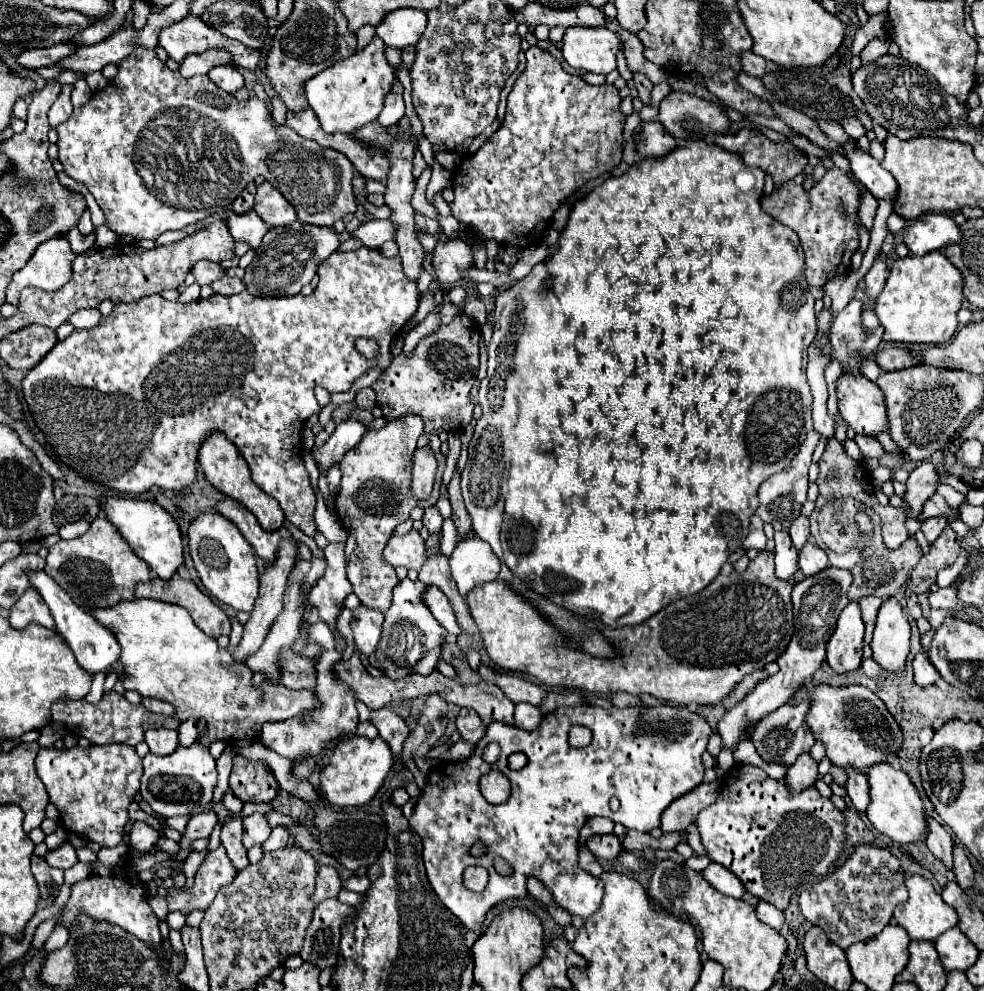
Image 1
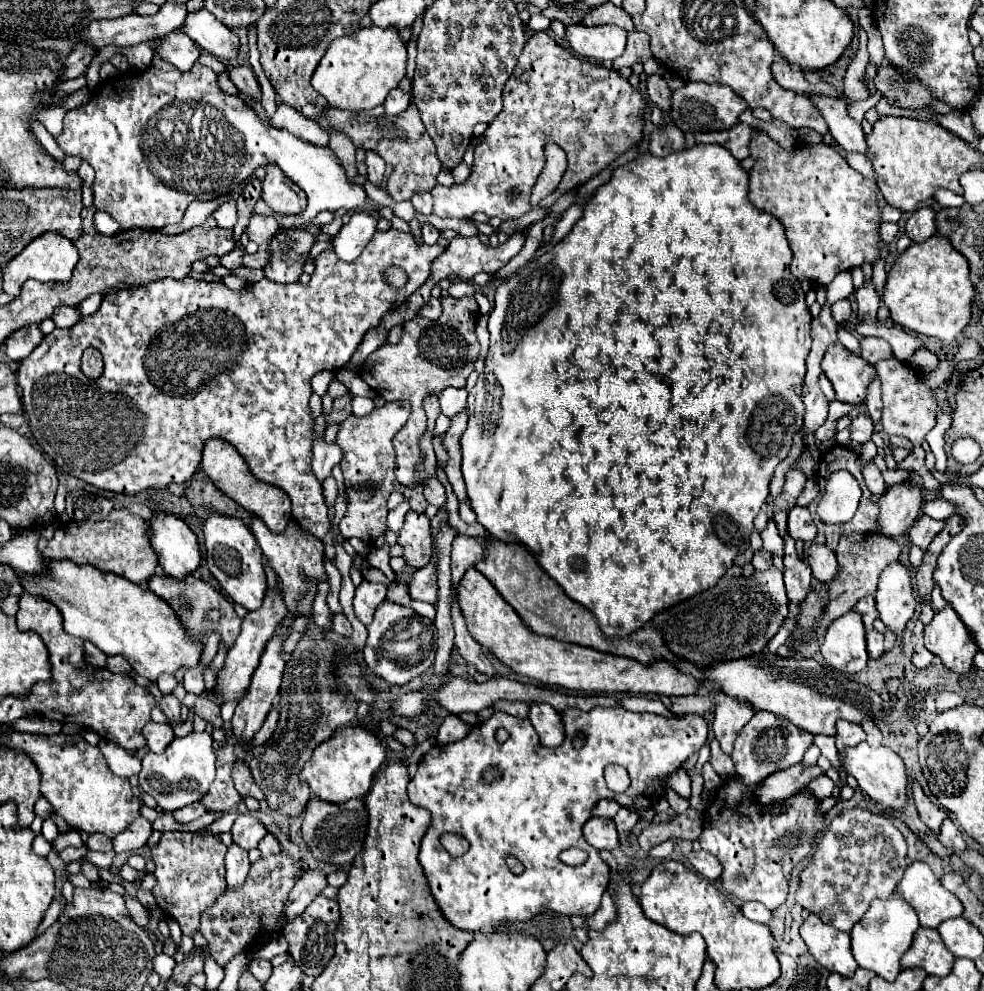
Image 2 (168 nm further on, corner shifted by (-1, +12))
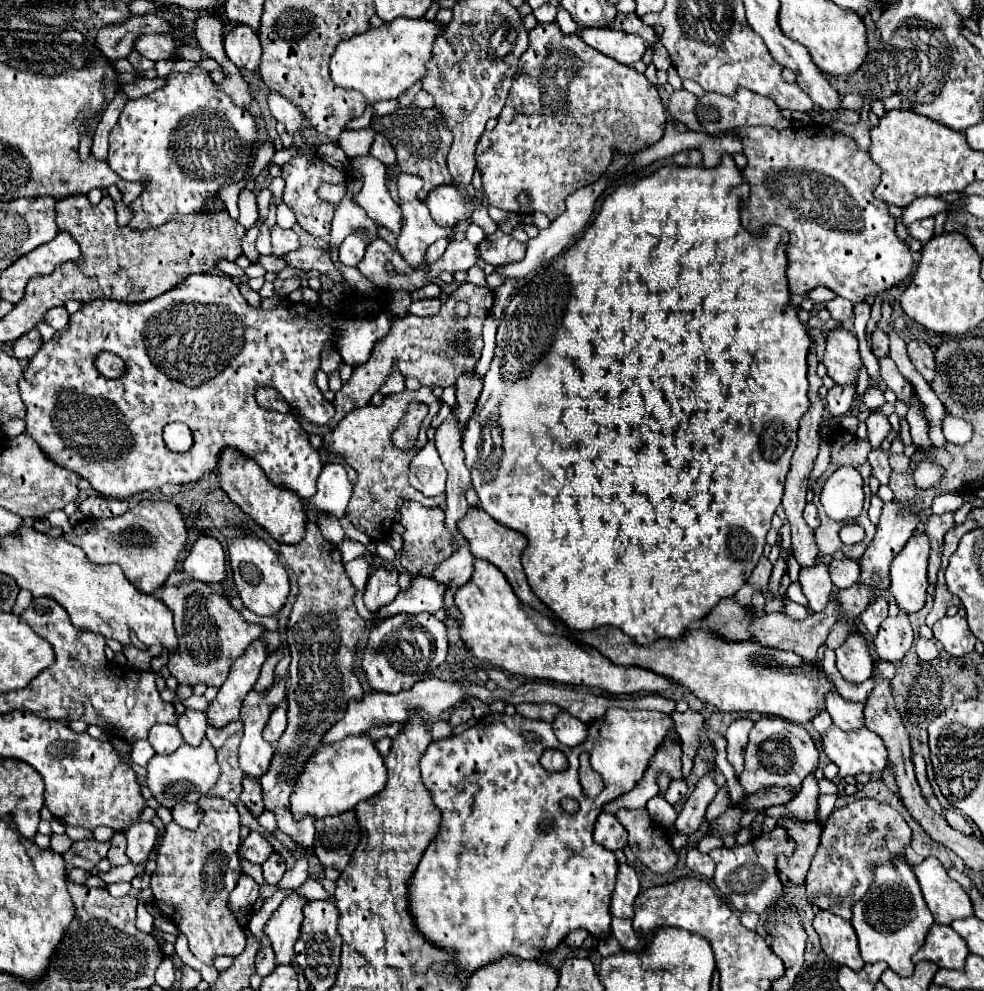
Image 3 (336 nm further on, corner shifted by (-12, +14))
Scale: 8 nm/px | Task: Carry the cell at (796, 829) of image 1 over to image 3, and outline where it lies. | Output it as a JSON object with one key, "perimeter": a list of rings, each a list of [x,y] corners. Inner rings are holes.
{"perimeter":[[[774,828],[772,832],[762,834],[756,840],[750,840],[748,844],[734,846],[734,848],[718,848],[710,850],[710,858],[716,864],[716,872],[712,876],[718,892],[732,904],[738,912],[754,912],[762,916],[768,906],[772,906],[782,894],[784,884],[776,872],[776,856],[778,854],[792,854],[794,852],[794,840],[788,838],[784,828]]]}

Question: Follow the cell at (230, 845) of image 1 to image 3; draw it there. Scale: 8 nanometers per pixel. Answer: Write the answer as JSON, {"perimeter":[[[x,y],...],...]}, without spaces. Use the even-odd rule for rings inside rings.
{"perimeter":[[[242,874],[236,888],[230,894],[230,912],[244,928],[252,918],[252,904],[256,900],[258,900],[258,884],[250,876]]]}

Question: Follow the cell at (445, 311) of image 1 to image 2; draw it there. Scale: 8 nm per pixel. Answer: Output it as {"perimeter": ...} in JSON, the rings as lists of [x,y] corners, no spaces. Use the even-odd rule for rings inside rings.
{"perimeter":[[[431,298],[429,304],[427,304],[425,308],[421,308],[419,314],[423,314],[423,316],[429,318],[429,320],[439,318],[439,316],[441,316],[441,300],[439,300],[439,298]]]}

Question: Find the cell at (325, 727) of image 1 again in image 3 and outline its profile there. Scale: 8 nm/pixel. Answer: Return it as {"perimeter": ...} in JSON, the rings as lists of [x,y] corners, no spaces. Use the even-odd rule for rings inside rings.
{"perimeter":[[[276,706],[272,710],[272,714],[270,714],[270,720],[268,720],[262,736],[264,736],[266,742],[274,744],[274,742],[278,742],[278,738],[282,736],[284,730],[286,730],[286,708],[284,706]]]}

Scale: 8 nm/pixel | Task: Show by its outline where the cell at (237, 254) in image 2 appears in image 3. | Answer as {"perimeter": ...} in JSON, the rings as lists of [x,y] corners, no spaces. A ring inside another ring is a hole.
{"perimeter":[[[260,256],[258,264],[262,264],[268,272],[280,272],[280,270],[284,270],[288,266],[282,258],[276,258],[276,256]]]}

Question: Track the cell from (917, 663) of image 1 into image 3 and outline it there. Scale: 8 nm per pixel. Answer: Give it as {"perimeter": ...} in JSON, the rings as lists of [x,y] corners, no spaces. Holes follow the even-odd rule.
{"perimeter":[[[918,638],[918,642],[916,642],[916,654],[918,654],[918,658],[920,660],[924,660],[924,662],[930,662],[930,660],[934,660],[934,658],[938,658],[938,646],[932,642],[932,640],[926,640],[926,638]]]}

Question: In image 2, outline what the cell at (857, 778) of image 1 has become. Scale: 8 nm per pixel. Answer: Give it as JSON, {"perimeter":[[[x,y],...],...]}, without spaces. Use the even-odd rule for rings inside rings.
{"perimeter":[[[839,720],[837,722],[837,748],[839,752],[845,752],[845,748],[855,748],[857,744],[865,742],[865,730],[857,724],[851,724],[851,722],[845,722],[845,720]]]}

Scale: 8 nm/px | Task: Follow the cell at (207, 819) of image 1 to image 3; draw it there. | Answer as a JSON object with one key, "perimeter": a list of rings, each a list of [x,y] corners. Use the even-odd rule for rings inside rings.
{"perimeter":[[[178,802],[178,806],[174,806],[170,812],[172,812],[172,820],[188,830],[194,830],[202,820],[200,808],[192,802]]]}

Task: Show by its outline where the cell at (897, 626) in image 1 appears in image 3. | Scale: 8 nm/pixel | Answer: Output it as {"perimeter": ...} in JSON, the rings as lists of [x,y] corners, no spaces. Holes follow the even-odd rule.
{"perimeter":[[[926,532],[914,534],[900,554],[892,560],[890,570],[890,594],[894,596],[896,604],[906,612],[918,612],[926,600],[926,568],[928,568],[928,552],[930,552],[930,538]]]}

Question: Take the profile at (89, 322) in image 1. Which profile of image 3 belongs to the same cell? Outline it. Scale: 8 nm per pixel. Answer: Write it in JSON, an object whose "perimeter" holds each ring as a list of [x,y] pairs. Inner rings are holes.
{"perimeter":[[[54,308],[46,312],[46,318],[42,318],[48,326],[52,326],[56,332],[62,332],[68,326],[68,312],[64,308]]]}

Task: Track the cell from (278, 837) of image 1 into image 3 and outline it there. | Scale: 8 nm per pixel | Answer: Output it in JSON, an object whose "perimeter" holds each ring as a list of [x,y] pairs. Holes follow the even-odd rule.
{"perimeter":[[[272,854],[264,864],[262,864],[262,872],[264,872],[264,882],[266,884],[278,884],[282,874],[286,872],[286,866],[282,866],[282,858],[280,854]]]}

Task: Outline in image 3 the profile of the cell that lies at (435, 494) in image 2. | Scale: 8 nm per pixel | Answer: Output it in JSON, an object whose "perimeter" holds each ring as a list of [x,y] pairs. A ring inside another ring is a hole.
{"perimeter":[[[428,440],[428,444],[412,458],[408,482],[424,496],[438,496],[444,492],[446,468],[438,456],[434,440]]]}

